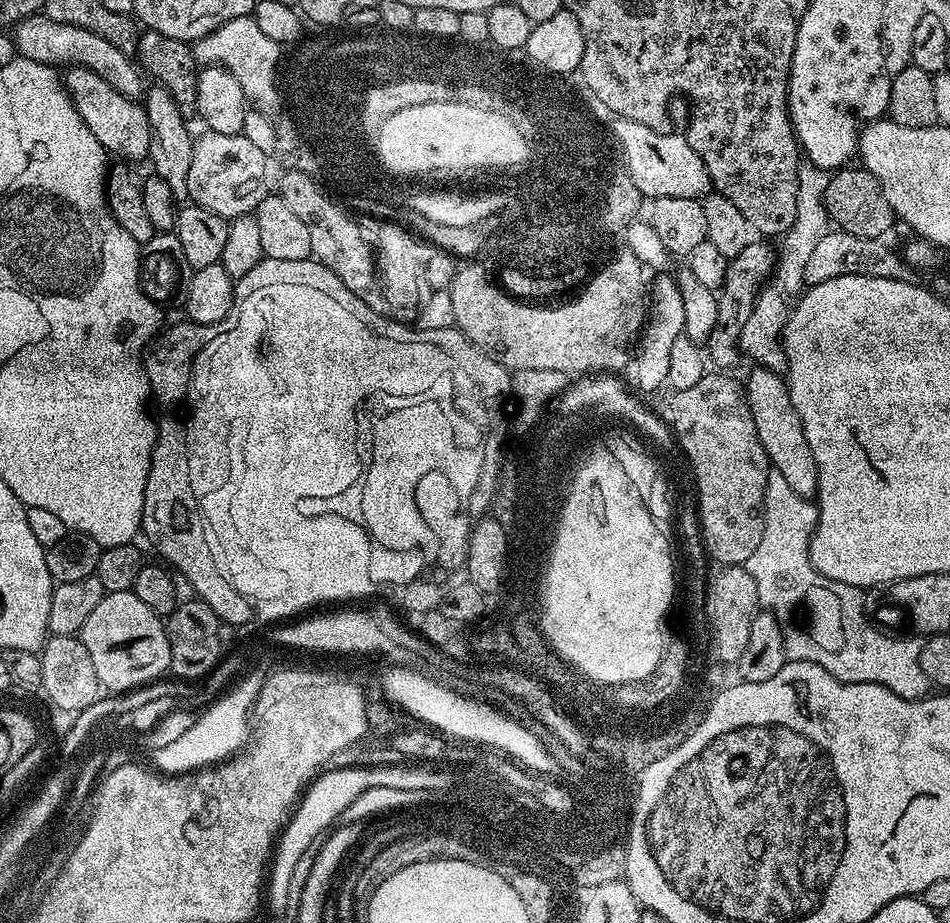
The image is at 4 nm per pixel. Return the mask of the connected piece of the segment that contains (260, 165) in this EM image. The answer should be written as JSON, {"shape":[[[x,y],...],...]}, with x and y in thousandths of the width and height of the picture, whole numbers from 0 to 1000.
{"shape":[[[216,142],[215,148],[207,151],[202,158],[200,171],[200,193],[198,194],[197,216],[207,225],[216,225],[225,232],[237,236],[260,234],[268,231],[269,225],[279,212],[283,211],[282,204],[282,173],[279,163],[267,158],[266,154],[256,145],[229,145]]]}

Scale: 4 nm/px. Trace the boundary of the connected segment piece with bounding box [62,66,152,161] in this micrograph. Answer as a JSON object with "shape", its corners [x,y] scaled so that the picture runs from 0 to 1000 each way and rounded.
{"shape":[[[73,73],[65,86],[86,132],[91,132],[95,145],[103,150],[111,165],[119,170],[132,169],[135,173],[151,174],[155,170],[160,153],[160,138],[151,112],[138,104],[124,102],[124,98],[120,98],[120,93],[112,89],[112,85],[103,85],[103,80],[94,74]]]}

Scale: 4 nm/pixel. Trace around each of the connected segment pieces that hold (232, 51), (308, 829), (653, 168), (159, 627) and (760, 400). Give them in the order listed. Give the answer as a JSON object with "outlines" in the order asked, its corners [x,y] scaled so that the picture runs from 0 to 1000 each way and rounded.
{"outlines":[[[[256,17],[240,22],[229,33],[217,37],[212,43],[201,49],[202,61],[211,72],[231,72],[237,74],[246,85],[251,85],[251,93],[255,93],[257,107],[271,118],[285,121],[286,117],[296,114],[294,100],[286,90],[286,69],[297,68],[297,50],[288,46],[288,41],[280,41],[265,17]]],[[[366,830],[348,833],[328,846],[317,861],[307,884],[299,895],[299,900],[295,902],[295,909],[292,910],[286,925],[284,944],[280,949],[280,977],[288,977],[291,982],[302,982],[309,938],[317,932],[318,925],[325,920],[326,912],[329,912],[335,904],[344,902],[359,887],[362,879],[381,863],[381,859],[377,856],[360,856],[368,852],[366,845],[368,845]]],[[[649,129],[648,135],[643,135],[642,143],[648,146],[648,152],[653,155],[655,177],[661,185],[661,191],[667,195],[667,202],[678,215],[731,215],[737,217],[751,207],[749,194],[739,176],[739,171],[724,156],[719,146],[707,147],[706,142],[689,143],[684,141],[684,137],[676,137],[666,130]]],[[[116,641],[91,670],[91,678],[83,685],[86,697],[99,716],[106,746],[118,750],[135,750],[147,745],[178,727],[179,696],[174,673],[165,667],[149,648],[140,641]]],[[[796,397],[793,400],[787,412],[782,413],[783,429],[787,432],[794,466],[798,466],[798,475],[808,493],[808,502],[819,514],[823,514],[823,518],[827,518],[836,535],[858,538],[861,505],[857,501],[857,492],[853,492],[853,479],[848,479],[844,453],[840,453],[840,444],[836,444],[836,436],[832,436],[829,413],[822,404],[812,403],[808,399]]]]}

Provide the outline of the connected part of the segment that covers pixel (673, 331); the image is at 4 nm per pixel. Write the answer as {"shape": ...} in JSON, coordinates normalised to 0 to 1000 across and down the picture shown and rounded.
{"shape":[[[706,298],[695,299],[691,304],[687,302],[684,308],[684,328],[680,334],[680,350],[663,391],[666,412],[664,415],[675,426],[691,425],[695,419],[698,421],[702,417],[705,405],[705,378],[709,376],[709,371],[715,364],[720,363],[721,345],[722,336],[718,334],[718,319],[711,302]]]}

